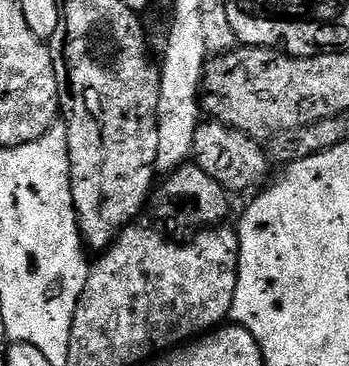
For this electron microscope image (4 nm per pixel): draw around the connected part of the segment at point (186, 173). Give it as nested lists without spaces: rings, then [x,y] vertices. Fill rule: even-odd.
[[[195,161],[183,163],[177,167],[175,171],[167,176],[168,179],[164,184],[161,182],[155,188],[154,194],[150,199],[151,210],[156,210],[156,215],[169,227],[167,230],[176,237],[188,237],[193,233],[202,231],[206,227],[214,227],[225,222],[224,219],[228,215],[228,199],[230,199],[229,192],[224,190],[224,186],[218,181],[214,181],[214,177],[210,177],[210,173],[206,173],[198,166]]]

